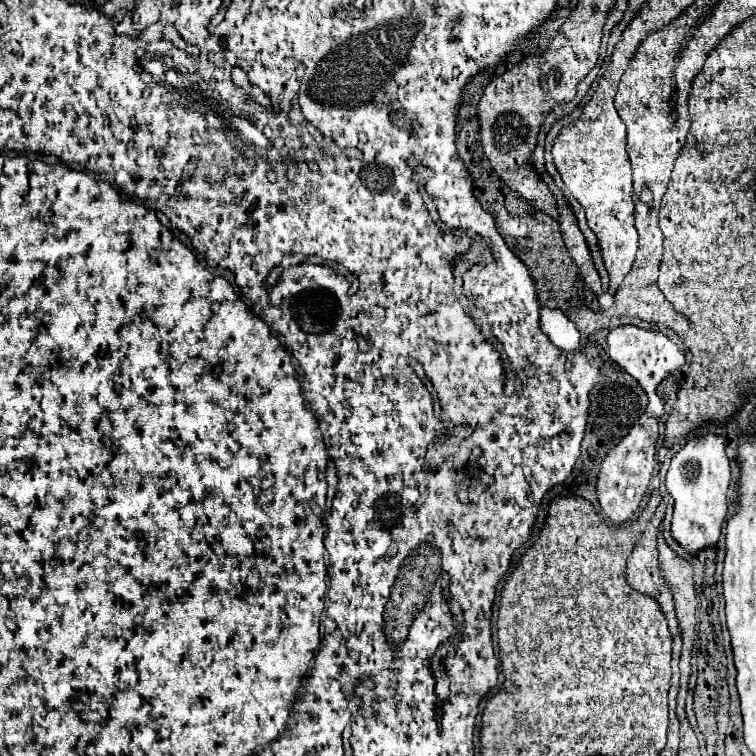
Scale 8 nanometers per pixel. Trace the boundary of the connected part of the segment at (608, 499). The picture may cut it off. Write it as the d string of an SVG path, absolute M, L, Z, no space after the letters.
M658 423L646 425L646 427L632 427L630 433L602 461L596 493L598 493L598 501L604 515L612 519L614 523L622 523L630 519L634 511L640 507L640 501L648 489L650 477L654 471L656 441L658 441Z

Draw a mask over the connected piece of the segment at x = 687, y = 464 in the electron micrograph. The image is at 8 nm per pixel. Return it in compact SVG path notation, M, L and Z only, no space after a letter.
M710 433L700 441L688 441L674 457L666 475L666 487L674 499L672 537L690 555L716 547L722 535L722 523L728 515L728 491L732 483L730 461L724 451L724 439Z

